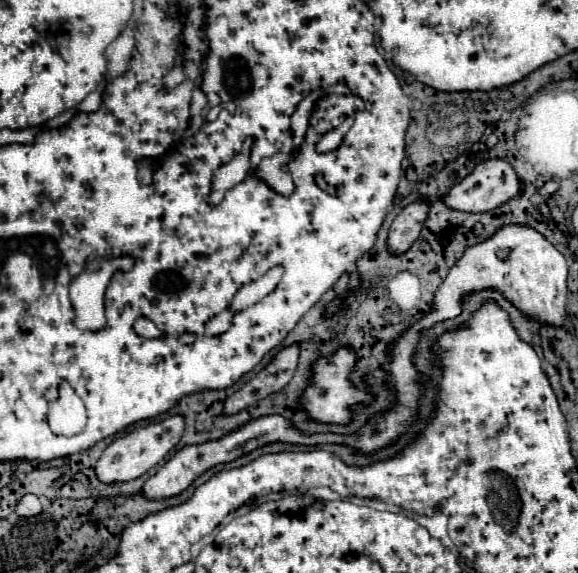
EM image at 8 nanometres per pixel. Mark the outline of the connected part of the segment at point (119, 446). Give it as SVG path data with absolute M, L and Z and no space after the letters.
M180 415L168 417L160 423L150 423L144 427L138 427L132 433L126 433L126 437L114 439L102 453L102 457L96 463L96 477L104 483L122 483L122 481L132 481L140 477L142 473L158 465L174 447L178 445L180 437L184 431L184 419Z

